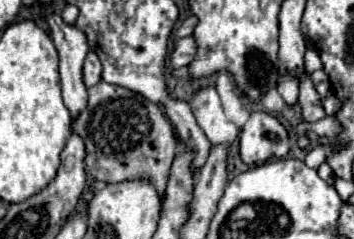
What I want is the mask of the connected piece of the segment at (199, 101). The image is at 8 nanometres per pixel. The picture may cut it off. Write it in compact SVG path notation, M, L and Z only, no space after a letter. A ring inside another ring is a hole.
M201 88L201 92L197 92L189 104L199 128L205 132L211 144L225 144L229 148L235 142L235 138L239 136L239 128L223 114L221 100L215 88Z

